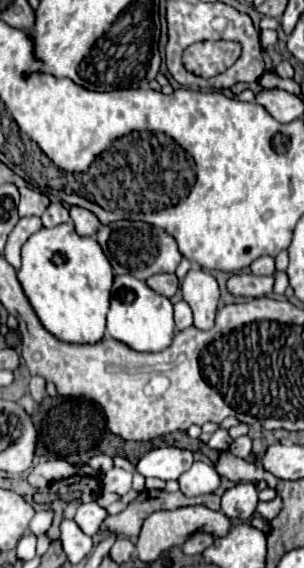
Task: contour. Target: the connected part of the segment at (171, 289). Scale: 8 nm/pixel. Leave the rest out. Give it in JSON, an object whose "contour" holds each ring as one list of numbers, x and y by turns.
{"contour":[[152,275,148,281,148,287,154,289,156,293,164,295,164,297,172,297,178,291,178,277,176,275]]}

